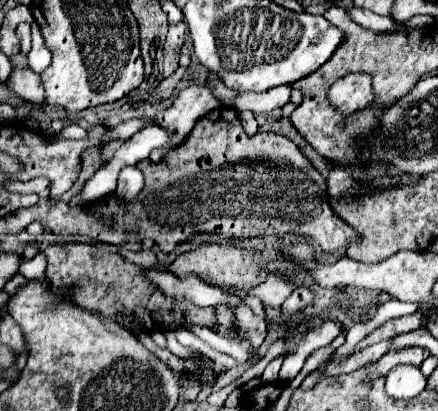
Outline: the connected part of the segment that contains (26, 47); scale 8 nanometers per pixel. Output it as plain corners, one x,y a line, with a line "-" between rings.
22,23
18,25
18,28
16,29
16,33
21,39
21,50
20,53
27,57
29,51
31,50
31,28
30,25
26,23

